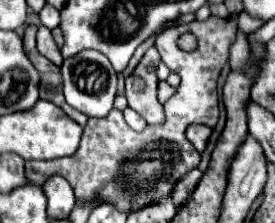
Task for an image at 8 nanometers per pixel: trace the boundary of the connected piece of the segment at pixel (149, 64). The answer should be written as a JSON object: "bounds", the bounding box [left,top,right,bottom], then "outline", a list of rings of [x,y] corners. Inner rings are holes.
{"bounds":[126,48,164,124],"outline":[[[150,48],[136,70],[126,78],[126,98],[128,106],[134,108],[148,124],[164,124],[164,108],[156,98],[156,66],[160,64],[160,54]]]}

